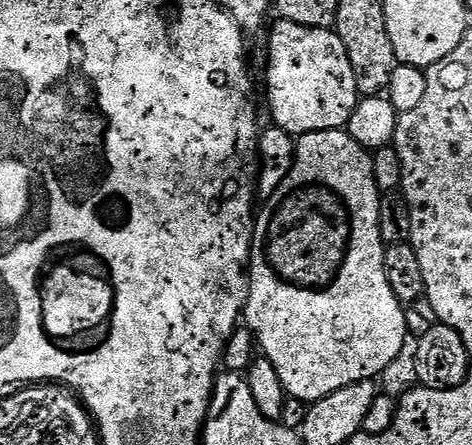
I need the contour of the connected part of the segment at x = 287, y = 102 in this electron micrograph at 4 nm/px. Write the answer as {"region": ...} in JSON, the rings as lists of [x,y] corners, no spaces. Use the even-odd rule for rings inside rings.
{"region":[[[277,20],[268,37],[268,109],[272,112],[271,124],[283,133],[299,139],[306,133],[344,129],[356,109],[356,77],[358,70],[352,65],[342,39],[329,29],[316,29],[296,22]]]}

